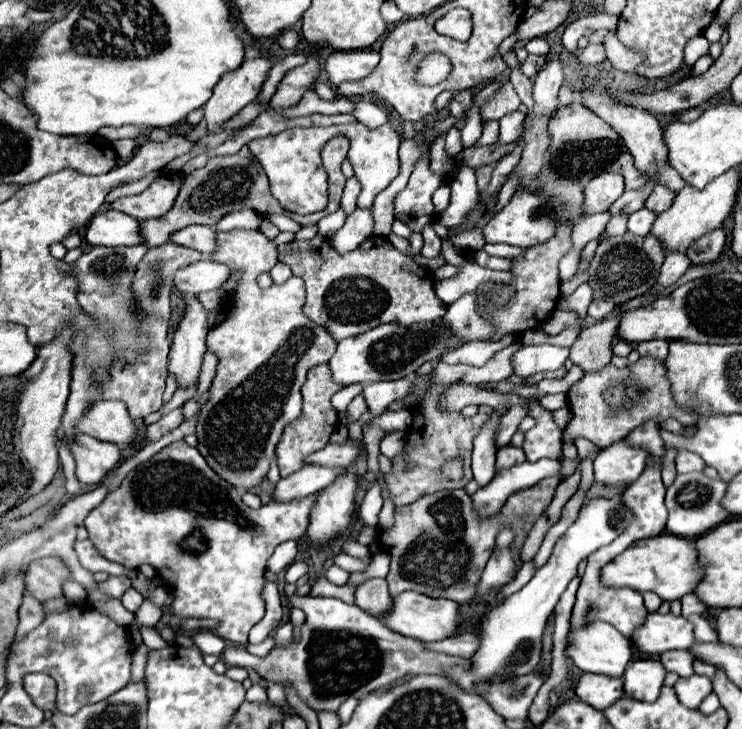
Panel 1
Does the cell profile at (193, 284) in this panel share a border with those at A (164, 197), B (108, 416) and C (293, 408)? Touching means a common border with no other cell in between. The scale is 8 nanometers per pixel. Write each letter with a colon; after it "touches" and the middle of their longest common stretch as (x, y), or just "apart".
A: apart
B: apart
C: touches (220, 263)

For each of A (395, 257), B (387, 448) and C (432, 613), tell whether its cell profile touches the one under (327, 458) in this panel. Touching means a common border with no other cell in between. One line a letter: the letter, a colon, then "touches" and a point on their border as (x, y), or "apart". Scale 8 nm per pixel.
A: apart
B: apart
C: apart

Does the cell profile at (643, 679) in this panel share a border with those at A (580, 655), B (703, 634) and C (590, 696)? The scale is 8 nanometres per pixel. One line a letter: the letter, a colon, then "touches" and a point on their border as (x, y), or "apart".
A: touches (626, 668)
B: apart
C: touches (622, 686)

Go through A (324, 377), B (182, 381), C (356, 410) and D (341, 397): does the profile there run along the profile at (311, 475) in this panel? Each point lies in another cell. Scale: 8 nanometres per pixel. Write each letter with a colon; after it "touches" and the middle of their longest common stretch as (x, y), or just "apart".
A: touches (293, 471)
B: apart
C: apart
D: apart

